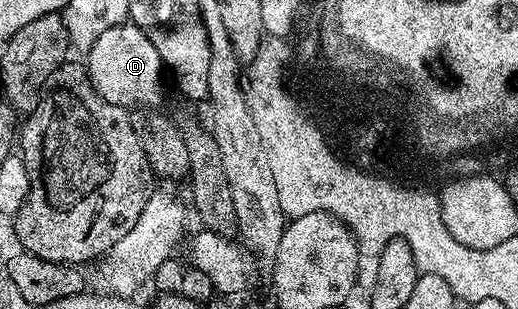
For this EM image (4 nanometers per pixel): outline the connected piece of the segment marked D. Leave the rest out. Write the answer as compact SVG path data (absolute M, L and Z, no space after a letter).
M125 22L118 26L110 26L98 37L98 42L87 49L86 67L92 79L94 90L106 98L106 102L114 102L121 106L156 106L160 100L160 72L162 65L158 50L154 50L154 42L146 38L146 34L136 24Z

